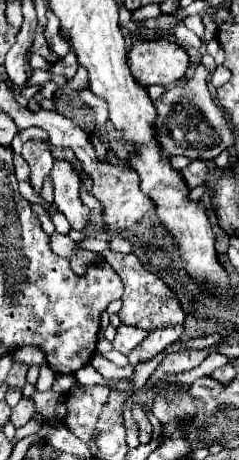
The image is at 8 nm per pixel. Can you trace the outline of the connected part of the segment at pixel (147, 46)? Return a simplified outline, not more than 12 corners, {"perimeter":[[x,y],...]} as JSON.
{"perimeter":[[169,39],[137,41],[133,77],[171,85],[189,69],[187,51]]}

